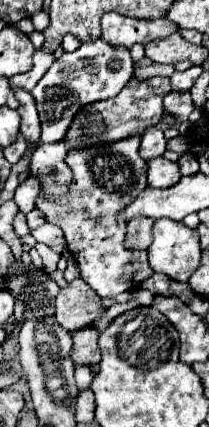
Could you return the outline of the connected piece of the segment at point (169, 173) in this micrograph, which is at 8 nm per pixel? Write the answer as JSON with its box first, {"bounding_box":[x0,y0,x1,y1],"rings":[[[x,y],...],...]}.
{"bounding_box":[149,157,181,187],"rings":[[[157,157],[149,161],[149,187],[171,187],[173,183],[177,183],[181,179],[181,171],[179,165],[165,159],[165,157]]]}

